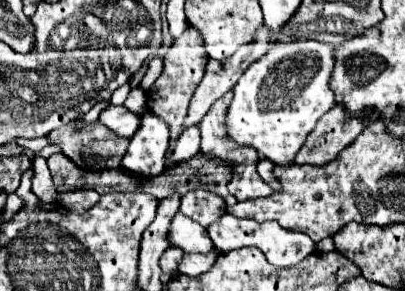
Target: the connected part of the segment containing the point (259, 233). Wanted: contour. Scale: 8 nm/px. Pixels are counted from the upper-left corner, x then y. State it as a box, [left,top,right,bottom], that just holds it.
[210,214,316,266]

